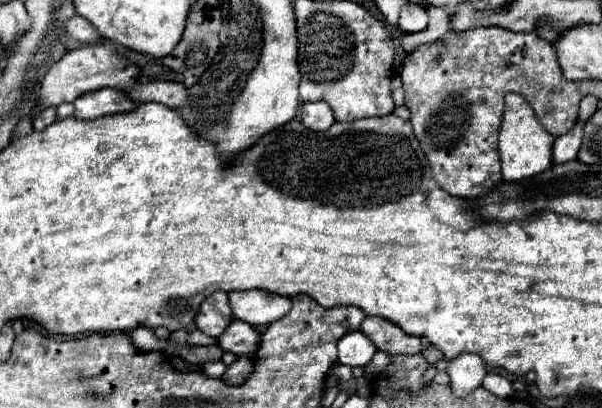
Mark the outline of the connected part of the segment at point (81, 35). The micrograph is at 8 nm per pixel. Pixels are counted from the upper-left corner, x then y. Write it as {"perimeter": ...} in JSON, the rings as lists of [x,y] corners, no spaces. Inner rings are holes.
{"perimeter":[[[73,16],[65,22],[65,28],[67,32],[77,40],[77,42],[83,42],[83,44],[91,44],[91,42],[97,42],[99,40],[99,34],[97,30],[91,26],[91,22],[87,22],[83,16]]]}

